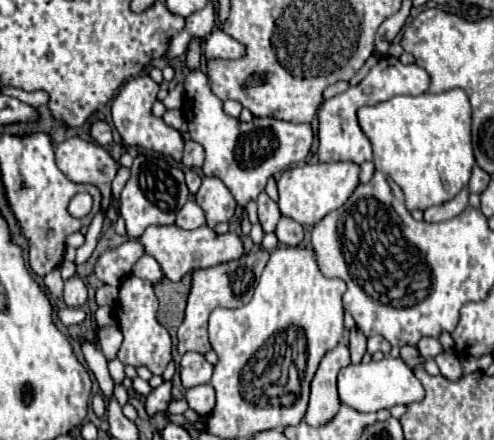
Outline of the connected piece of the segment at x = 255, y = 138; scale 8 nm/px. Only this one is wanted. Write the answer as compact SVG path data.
M202 71L188 73L184 79L184 89L182 111L188 123L188 133L192 141L198 141L206 151L202 173L206 177L218 177L234 193L240 207L264 191L268 177L290 167L292 163L300 163L310 153L314 133L308 123L296 125L272 117L254 117L246 123L230 117L224 113L222 101L210 91L208 75Z

